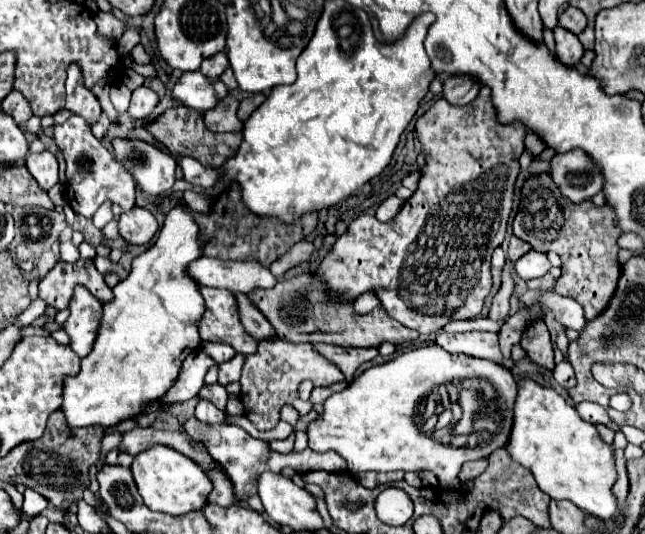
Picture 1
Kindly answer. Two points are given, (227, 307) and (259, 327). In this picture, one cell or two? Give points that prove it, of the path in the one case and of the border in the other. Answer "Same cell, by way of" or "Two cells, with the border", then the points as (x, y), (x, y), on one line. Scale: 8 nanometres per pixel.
Two cells, with the border (235, 294), (236, 301), (238, 302), (241, 322), (244, 324), (247, 334), (250, 334), (252, 337), (254, 337), (255, 340), (258, 340), (259, 342)

